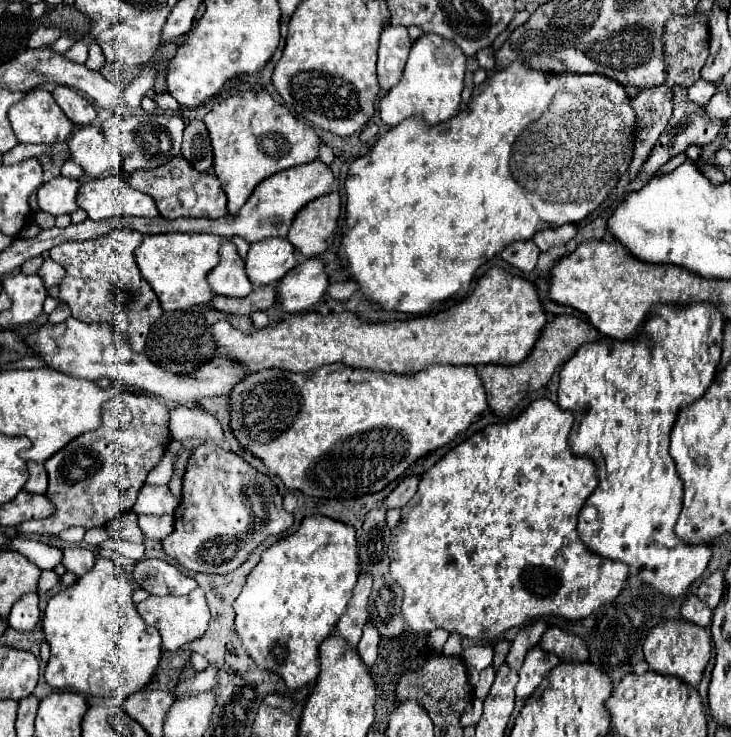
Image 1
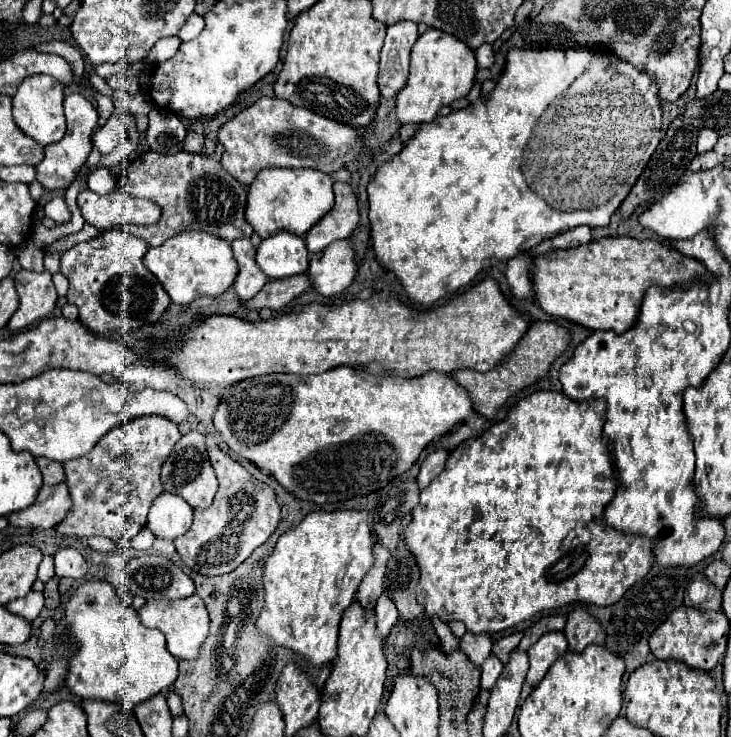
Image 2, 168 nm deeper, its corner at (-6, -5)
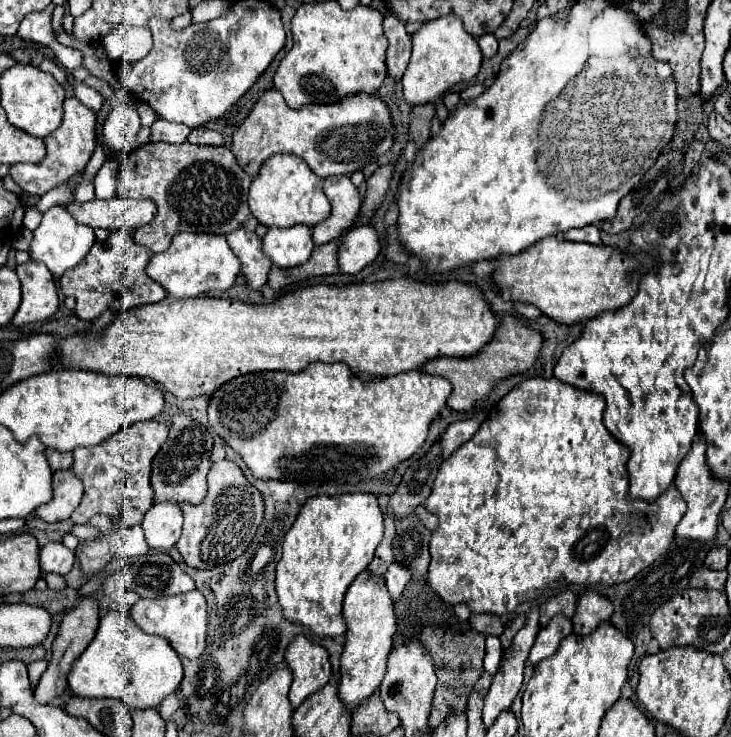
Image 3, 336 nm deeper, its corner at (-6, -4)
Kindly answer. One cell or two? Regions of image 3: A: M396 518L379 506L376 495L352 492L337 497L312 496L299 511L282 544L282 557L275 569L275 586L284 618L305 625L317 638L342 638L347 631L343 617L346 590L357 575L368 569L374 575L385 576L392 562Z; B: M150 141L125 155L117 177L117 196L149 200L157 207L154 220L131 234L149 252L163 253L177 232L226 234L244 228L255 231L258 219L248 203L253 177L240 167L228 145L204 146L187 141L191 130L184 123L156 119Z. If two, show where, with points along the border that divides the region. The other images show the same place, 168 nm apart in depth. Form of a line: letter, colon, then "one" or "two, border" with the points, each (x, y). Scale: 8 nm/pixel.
A: two, border (384, 511), (384, 530), (367, 568)
B: two, border (186, 140), (178, 144), (163, 141), (151, 142)

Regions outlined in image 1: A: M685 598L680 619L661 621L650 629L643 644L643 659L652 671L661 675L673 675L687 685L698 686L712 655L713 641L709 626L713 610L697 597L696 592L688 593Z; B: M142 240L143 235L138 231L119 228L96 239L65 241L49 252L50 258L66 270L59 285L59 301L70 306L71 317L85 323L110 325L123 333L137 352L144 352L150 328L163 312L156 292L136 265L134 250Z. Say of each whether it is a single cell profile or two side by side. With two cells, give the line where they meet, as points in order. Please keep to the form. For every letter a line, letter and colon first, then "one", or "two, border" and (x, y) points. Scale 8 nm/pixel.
A: two, border (681, 618), (687, 619), (692, 623), (705, 625), (708, 628)
B: one

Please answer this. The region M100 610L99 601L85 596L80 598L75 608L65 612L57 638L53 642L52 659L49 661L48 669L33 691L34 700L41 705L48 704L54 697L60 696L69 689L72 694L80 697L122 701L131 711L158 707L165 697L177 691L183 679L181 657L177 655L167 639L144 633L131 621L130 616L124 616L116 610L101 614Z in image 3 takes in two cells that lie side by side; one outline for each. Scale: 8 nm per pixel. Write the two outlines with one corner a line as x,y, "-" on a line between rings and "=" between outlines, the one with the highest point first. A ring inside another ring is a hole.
89,596
80,598
79,604
69,612
65,612
65,616
62,618
62,622
59,626
59,632
57,638
53,642
52,659
49,661
48,669
41,676
38,686
33,691
34,700
38,704
48,704
54,697
60,696
65,690
67,690
67,676
72,668
72,663
77,657
83,653
83,649
88,647
88,644
94,639
96,630
98,630
98,624
100,622
100,604
99,601
=
110,610
101,614
94,639
72,663
67,688
80,697
122,701
131,711
152,709
177,691
183,679
181,660
167,639
144,633
130,616

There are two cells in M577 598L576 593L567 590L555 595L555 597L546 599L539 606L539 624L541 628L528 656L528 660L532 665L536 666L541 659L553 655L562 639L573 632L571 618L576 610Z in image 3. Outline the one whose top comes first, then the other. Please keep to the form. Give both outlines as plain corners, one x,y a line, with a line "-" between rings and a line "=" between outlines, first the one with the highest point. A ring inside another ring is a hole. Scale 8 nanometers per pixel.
563,591
555,597
546,599
544,603
539,606
539,624
541,627
546,626
548,621
557,613
572,618
577,606
576,593
572,591
=
557,613
548,621
546,626
541,627
536,635
534,646
530,650
528,660
536,666
541,659
546,659
556,652
562,639
573,632
571,618

